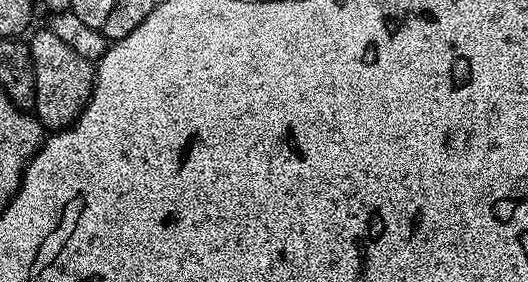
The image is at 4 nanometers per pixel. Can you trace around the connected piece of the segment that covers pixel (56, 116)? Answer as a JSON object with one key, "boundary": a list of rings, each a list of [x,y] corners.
{"boundary":[[[44,29],[30,39],[32,60],[34,61],[34,81],[36,82],[36,106],[34,114],[40,124],[53,132],[62,131],[72,126],[76,118],[84,112],[92,97],[94,86],[93,60],[74,53],[66,41],[58,38],[58,33]]]}

